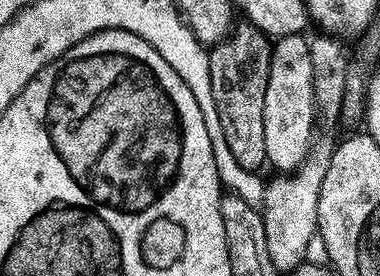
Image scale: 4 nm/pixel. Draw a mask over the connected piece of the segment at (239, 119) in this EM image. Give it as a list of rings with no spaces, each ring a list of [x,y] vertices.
[[[235,23],[226,36],[209,49],[212,74],[212,99],[216,101],[216,114],[224,126],[224,142],[232,150],[236,162],[244,170],[258,172],[267,163],[264,144],[264,94],[267,93],[269,64],[272,62],[272,40],[256,25]]]

